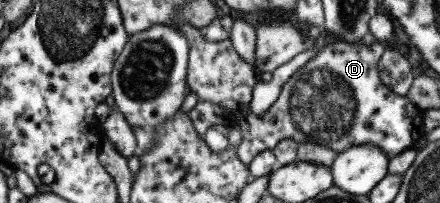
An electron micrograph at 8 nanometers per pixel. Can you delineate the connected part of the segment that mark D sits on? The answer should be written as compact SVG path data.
M371 37L357 43L347 43L336 40L328 42L321 48L313 59L297 70L282 86L279 97L263 116L256 116L248 111L246 117L239 122L242 142L237 148L238 159L244 165L250 165L252 160L264 152L272 150L280 140L294 139L297 144L312 141L314 144L324 145L334 152L342 153L347 148L370 143L379 146L392 160L404 150L412 148L424 136L424 110L416 107L406 95L392 92L380 80L378 63L382 58L385 46Z

